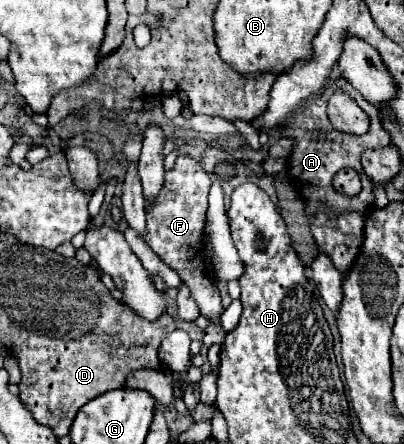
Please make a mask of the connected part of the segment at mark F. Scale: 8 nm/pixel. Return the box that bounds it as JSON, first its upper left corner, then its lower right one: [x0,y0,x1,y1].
[144,154,222,320]

